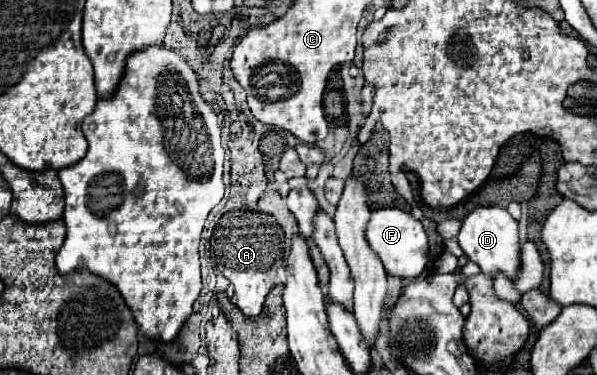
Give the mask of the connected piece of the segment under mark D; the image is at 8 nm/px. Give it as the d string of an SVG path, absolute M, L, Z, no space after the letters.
M482 206L472 210L464 220L462 220L462 228L458 234L458 242L460 248L464 250L464 254L480 266L480 270L494 278L496 274L504 274L510 280L518 278L520 272L520 236L518 236L518 222L510 216L510 212L506 208L498 208L498 206Z

